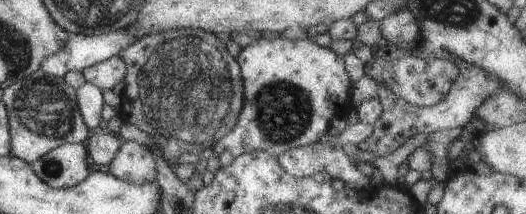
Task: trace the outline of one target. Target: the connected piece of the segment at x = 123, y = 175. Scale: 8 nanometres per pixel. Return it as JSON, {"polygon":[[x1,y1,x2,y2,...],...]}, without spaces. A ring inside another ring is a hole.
{"polygon":[[122,140,121,147,109,164,109,171,112,176,129,183,150,182,156,179,156,159,147,146,139,146,135,142]]}

